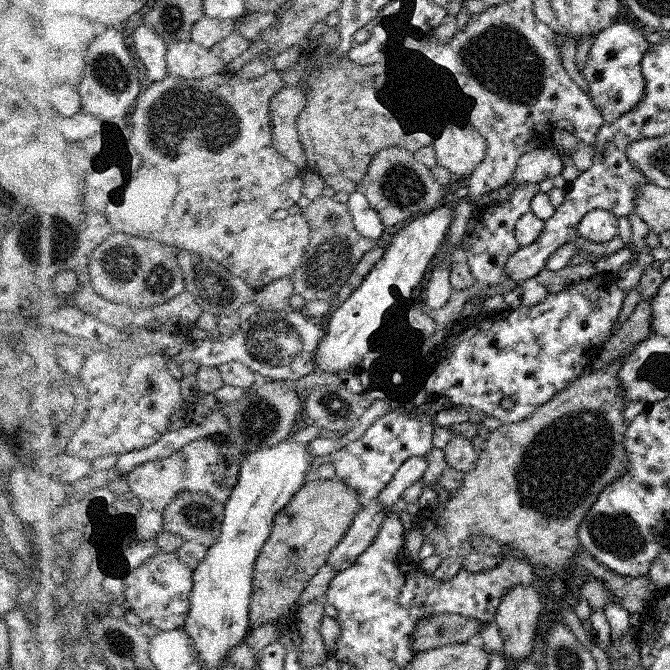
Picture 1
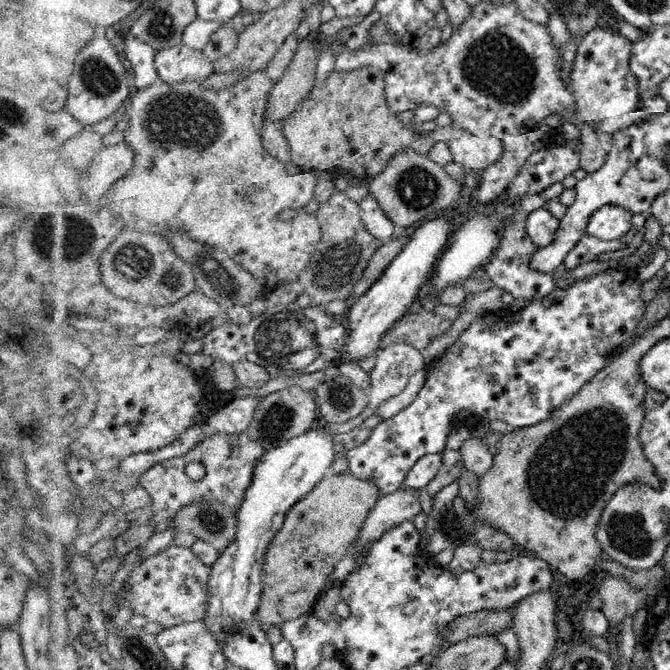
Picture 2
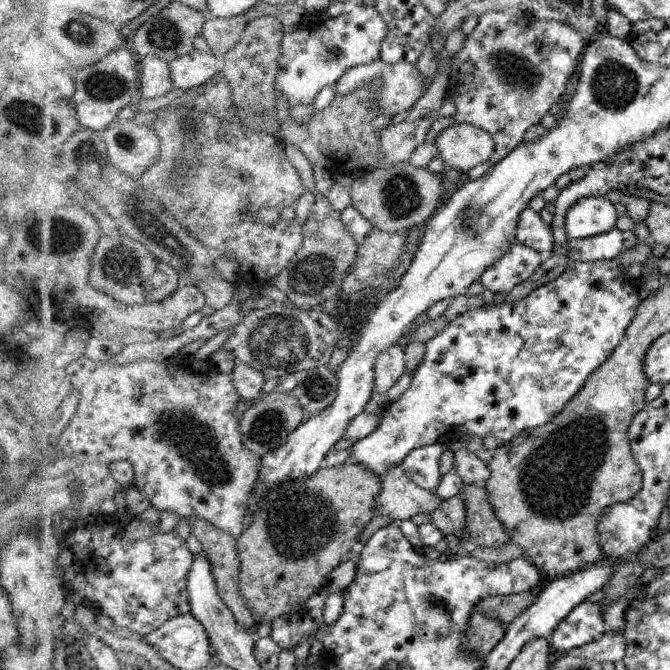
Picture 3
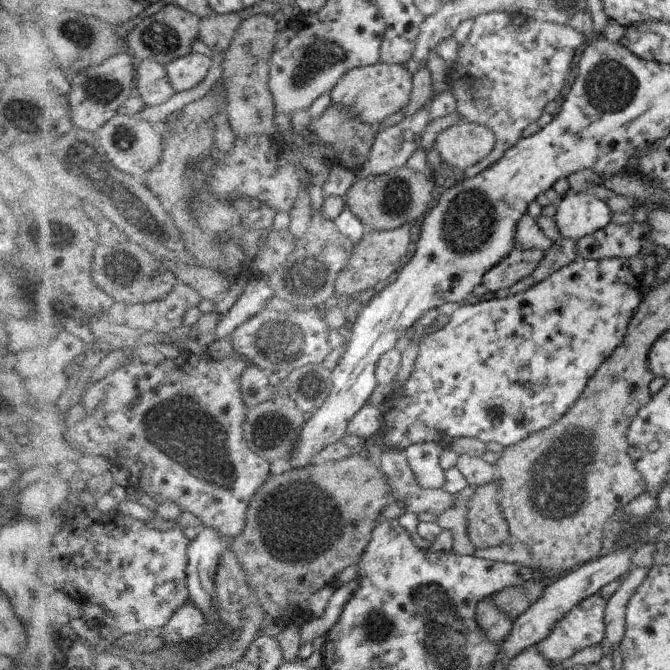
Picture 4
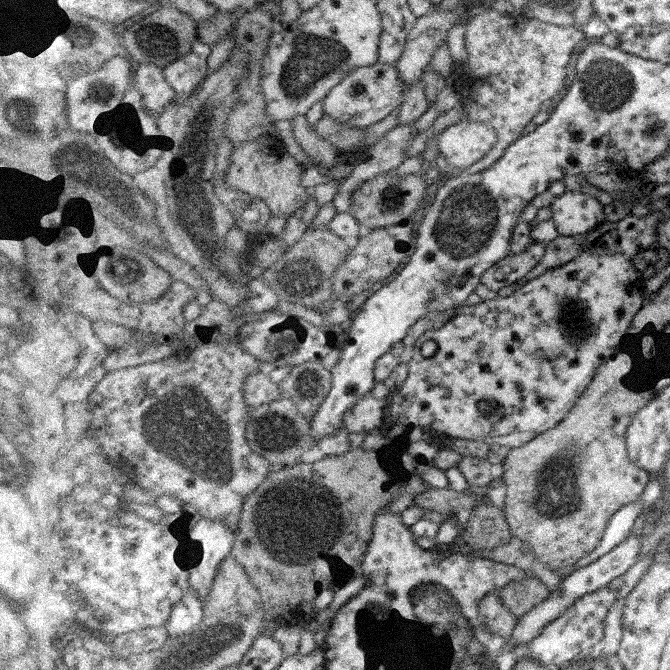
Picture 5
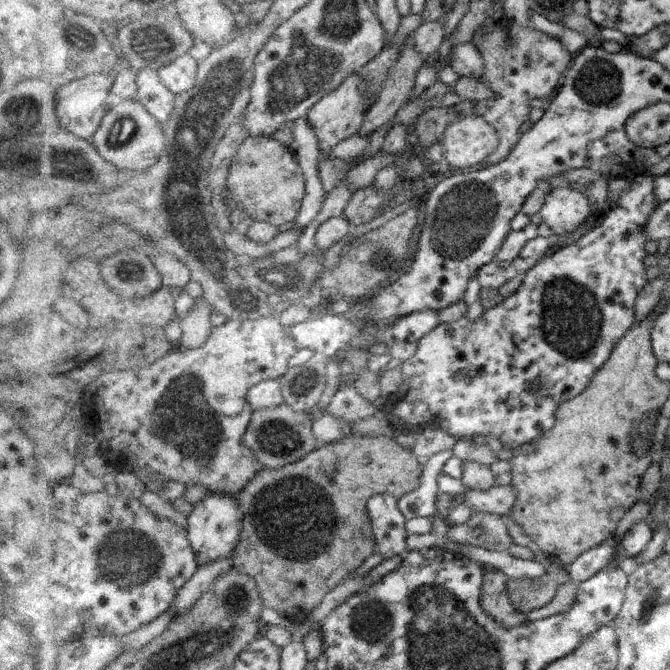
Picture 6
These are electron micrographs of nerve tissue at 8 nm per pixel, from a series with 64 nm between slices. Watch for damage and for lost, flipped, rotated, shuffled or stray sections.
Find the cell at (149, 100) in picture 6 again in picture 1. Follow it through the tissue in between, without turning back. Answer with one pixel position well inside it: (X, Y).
(154, 50)

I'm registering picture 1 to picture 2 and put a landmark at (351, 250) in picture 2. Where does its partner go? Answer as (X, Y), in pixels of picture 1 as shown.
(339, 251)

